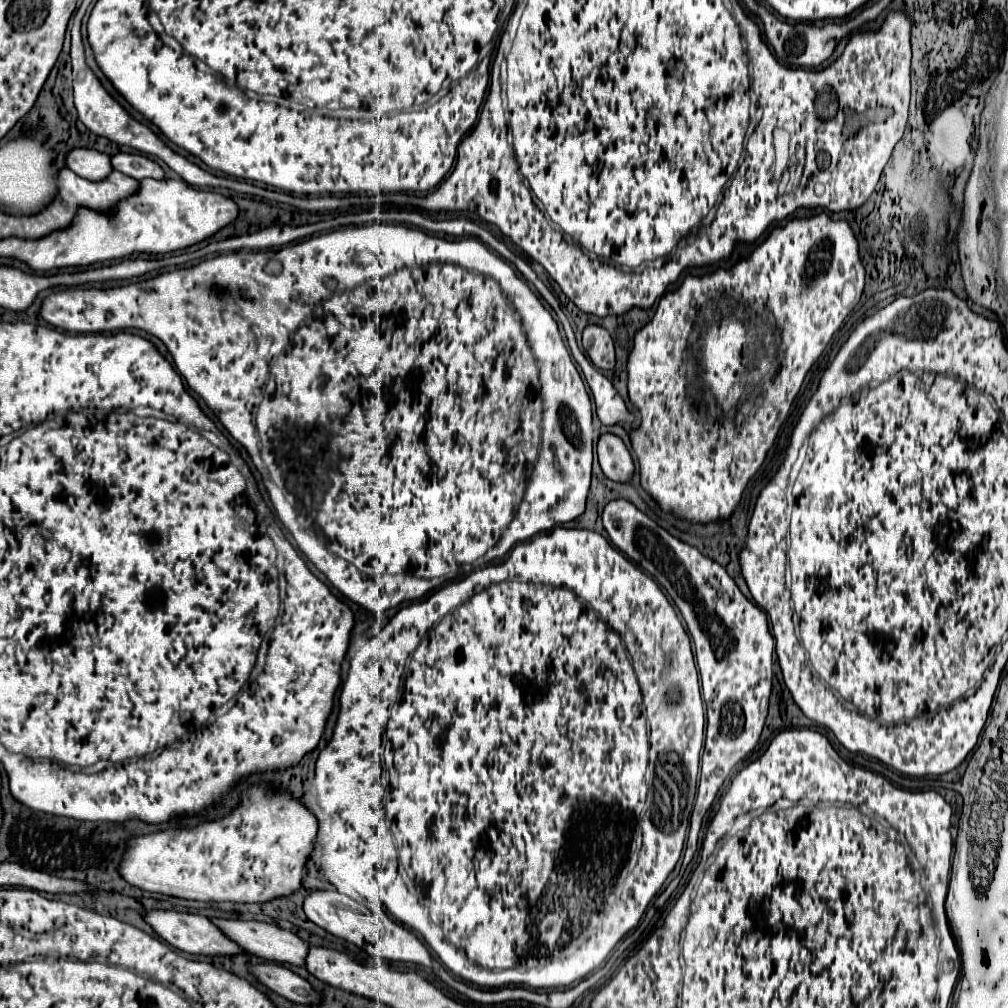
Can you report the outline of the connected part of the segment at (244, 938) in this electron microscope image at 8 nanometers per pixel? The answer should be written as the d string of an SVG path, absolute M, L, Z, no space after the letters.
M212 919L232 941L240 943L248 953L274 963L290 963L304 967L310 945L302 941L296 933L284 931L276 925L262 921L228 921Z

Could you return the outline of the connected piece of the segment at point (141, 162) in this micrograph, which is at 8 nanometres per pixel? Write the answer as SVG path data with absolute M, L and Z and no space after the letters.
M118 153L112 157L112 167L128 177L134 177L138 181L142 179L164 179L164 171L162 167L148 159L146 155L138 155L138 153Z

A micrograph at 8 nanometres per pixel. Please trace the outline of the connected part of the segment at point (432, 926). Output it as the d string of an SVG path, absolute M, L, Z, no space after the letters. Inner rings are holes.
M556 527L552 531L538 533L532 541L518 543L510 551L510 555L504 563L490 565L486 569L470 573L464 581L450 583L450 585L438 589L426 601L416 601L416 603L410 603L408 607L402 607L378 635L373 635L372 629L370 631L358 631L355 625L351 633L348 652L342 664L342 673L347 673L347 675L338 697L338 719L336 719L336 725L334 725L334 733L332 733L330 743L320 751L318 761L316 761L316 777L314 777L316 803L306 805L318 821L316 843L314 843L314 851L310 854L310 859L314 860L315 867L318 864L316 868L326 869L330 881L340 883L340 891L336 891L336 893L348 895L350 899L354 899L360 905L366 905L374 915L380 915L380 917L382 917L382 913L387 915L384 910L386 909L390 915L394 915L396 921L400 921L400 923L408 925L410 929L414 929L416 933L420 933L426 945L431 950L436 951L436 955L440 957L440 962L446 969L456 977L462 977L464 981L470 981L478 987L500 987L500 985L510 985L510 983L530 985L534 989L568 987L576 981L582 981L586 975L590 975L594 969L598 969L606 961L606 957L610 955L610 951L614 947L616 948L613 959L618 959L620 955L616 956L616 954L619 945L622 945L618 942L638 926L640 917L644 915L648 903L662 889L664 881L668 879L670 871L674 869L674 865L680 859L684 839L686 839L686 831L688 831L688 825L690 825L690 813L694 809L696 781L698 781L698 769L700 769L698 761L700 761L700 751L702 751L702 741L704 741L704 703L702 703L702 695L700 695L700 683L698 683L698 671L696 671L691 639L688 633L684 631L676 611L668 603L666 595L656 585L656 581L652 577L648 577L644 571L640 571L632 561L628 561L626 556L622 555L618 549L614 549L600 533L594 533L594 531L588 531L588 529ZM648 765L650 765L650 795L648 795L648 789L646 789ZM382 775L384 775L384 785L378 787L378 779L382 779Z

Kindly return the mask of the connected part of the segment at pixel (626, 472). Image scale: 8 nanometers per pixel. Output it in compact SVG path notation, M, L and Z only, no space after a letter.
M612 433L600 435L598 459L604 475L618 483L630 483L634 475L634 461L622 439Z

